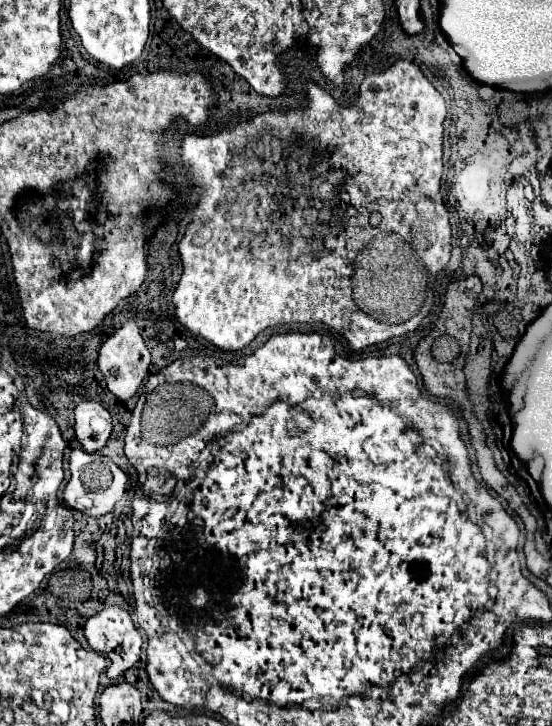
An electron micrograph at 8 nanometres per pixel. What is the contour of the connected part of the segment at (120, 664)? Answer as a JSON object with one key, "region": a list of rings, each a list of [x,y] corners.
{"region":[[[113,606],[113,608],[105,608],[101,610],[99,614],[91,616],[85,626],[83,626],[83,632],[85,632],[85,638],[89,642],[89,646],[99,652],[103,658],[107,658],[109,666],[107,666],[107,676],[111,680],[119,678],[125,670],[129,670],[131,666],[135,666],[139,662],[139,654],[141,654],[141,634],[139,630],[133,626],[133,620],[129,616],[129,612]]]}

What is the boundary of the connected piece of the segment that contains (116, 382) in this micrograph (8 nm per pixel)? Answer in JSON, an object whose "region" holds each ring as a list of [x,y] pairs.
{"region":[[[129,318],[119,330],[115,330],[111,336],[107,336],[99,348],[97,366],[105,376],[107,388],[121,400],[129,400],[139,390],[139,386],[143,384],[143,380],[149,372],[149,364],[151,364],[151,356],[145,346],[145,340],[141,338],[135,318]]]}

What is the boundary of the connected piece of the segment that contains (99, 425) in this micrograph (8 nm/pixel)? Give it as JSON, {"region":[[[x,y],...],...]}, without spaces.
{"region":[[[83,400],[75,406],[75,436],[83,450],[101,450],[111,434],[111,414],[95,400]]]}

